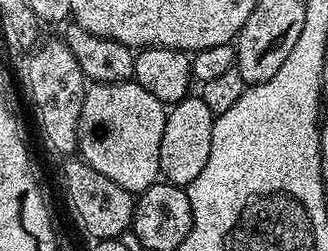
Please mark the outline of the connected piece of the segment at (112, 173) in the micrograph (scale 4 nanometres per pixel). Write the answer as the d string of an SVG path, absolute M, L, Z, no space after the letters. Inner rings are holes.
M134 80L125 82L97 82L88 85L85 104L81 104L79 121L79 149L82 161L89 163L101 176L109 176L113 184L121 184L130 194L138 196L145 188L160 181L161 136L165 133L168 107L153 92L145 92Z

